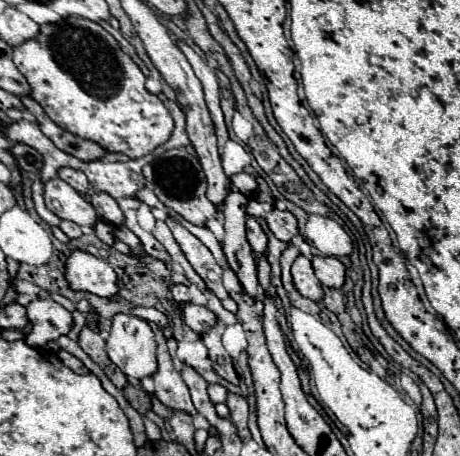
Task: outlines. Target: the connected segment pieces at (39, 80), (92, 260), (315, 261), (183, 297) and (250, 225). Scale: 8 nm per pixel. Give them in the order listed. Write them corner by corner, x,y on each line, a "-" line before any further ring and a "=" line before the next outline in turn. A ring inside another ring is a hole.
68,16
56,24
44,24
40,26
40,34
16,46
12,56
16,68
26,76
32,88
32,98
44,108
44,112
60,128
102,144
108,152
122,152
128,158
142,158
162,146
174,130
168,108
156,94
150,94
144,88
146,76
142,74
142,70
126,52
122,52
120,44
92,20
=
84,250
70,252
64,276
70,290
74,292
90,292
108,300
114,300
120,294
118,276
114,268
102,258
=
312,256
312,268
316,278
328,288
340,288
344,284
344,264
332,256
=
172,284
170,286
170,294
172,294
172,298
176,302
182,302
182,304
190,302
190,292
188,292
188,288
184,284
=
248,216
248,220
246,220
246,238
248,238
250,248
252,248
256,254
264,254
264,252
266,252
266,248
268,248
268,238
266,238
262,226
260,226
252,216

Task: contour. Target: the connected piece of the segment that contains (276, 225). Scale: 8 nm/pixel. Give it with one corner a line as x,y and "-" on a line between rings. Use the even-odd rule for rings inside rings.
272,210
266,214
266,222
268,228
272,230
272,234
282,240
282,242
290,242
296,234
298,234
298,226
296,226
296,218
288,212
288,210

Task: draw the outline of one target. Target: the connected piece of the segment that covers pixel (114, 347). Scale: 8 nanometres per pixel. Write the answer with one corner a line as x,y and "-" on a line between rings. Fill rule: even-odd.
120,312
112,318
110,336
106,340
106,352
108,352
108,358
130,378
140,380
144,376
154,374
154,368
156,368
156,338
154,338
150,324
146,320
142,320
140,316

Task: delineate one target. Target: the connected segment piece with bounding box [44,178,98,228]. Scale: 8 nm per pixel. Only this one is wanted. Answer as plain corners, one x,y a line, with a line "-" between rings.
52,178
44,184
44,202
46,208
52,210
58,218
70,220
78,226
94,228
98,222
92,204
60,178

